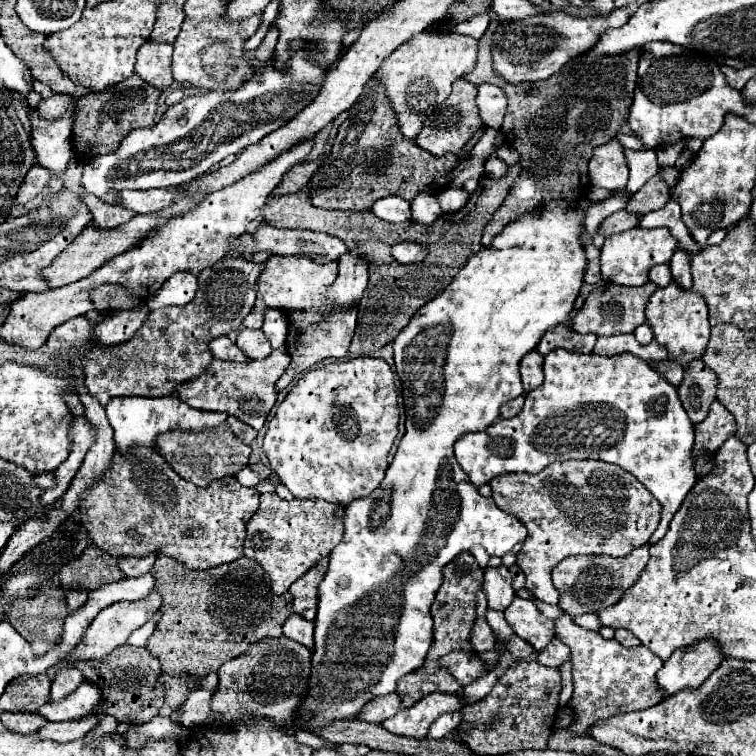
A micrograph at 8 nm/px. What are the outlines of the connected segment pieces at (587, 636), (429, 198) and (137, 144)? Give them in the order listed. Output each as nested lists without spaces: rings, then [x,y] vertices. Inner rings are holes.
[[[568,613],[556,619],[556,635],[570,647],[572,651],[572,681],[574,693],[570,699],[570,709],[574,713],[574,721],[568,731],[586,737],[588,729],[604,719],[610,719],[620,713],[642,711],[658,705],[664,695],[658,689],[656,673],[662,667],[658,655],[648,651],[648,647],[622,647],[616,639],[602,639],[598,631],[588,631],[576,625]]]
[[[418,193],[410,203],[410,209],[412,209],[412,221],[420,225],[430,225],[442,215],[438,199],[430,193]]]
[[[292,43],[288,73],[272,67],[258,73],[254,83],[242,83],[238,91],[210,91],[188,95],[180,103],[168,107],[152,129],[134,129],[110,155],[100,155],[84,165],[82,185],[88,193],[98,193],[102,201],[116,201],[114,189],[152,189],[174,187],[186,183],[214,165],[226,155],[238,155],[252,143],[282,127],[300,113],[316,95],[326,67],[308,63],[302,53],[304,43]]]

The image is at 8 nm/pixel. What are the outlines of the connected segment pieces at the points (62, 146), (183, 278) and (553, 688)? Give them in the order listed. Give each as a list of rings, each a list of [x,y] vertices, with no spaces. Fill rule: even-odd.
[[[74,103],[74,107],[65,113],[62,117],[56,120],[48,121],[48,119],[42,119],[38,109],[30,107],[28,105],[28,117],[30,117],[30,127],[32,127],[32,133],[30,133],[30,143],[32,143],[32,149],[36,153],[36,159],[42,167],[46,167],[50,173],[54,175],[62,175],[66,169],[68,169],[68,161],[72,157],[72,145],[70,145],[70,133],[72,133],[72,127],[74,123],[74,113],[78,109],[77,103]]]
[[[178,271],[174,273],[158,291],[154,297],[146,299],[146,305],[150,309],[160,309],[166,305],[182,305],[188,303],[198,288],[198,275],[192,275],[190,271]]]
[[[520,661],[512,665],[492,687],[492,691],[474,705],[464,707],[464,721],[474,721],[474,731],[466,735],[466,743],[476,755],[504,755],[510,751],[526,751],[526,749],[548,749],[548,737],[554,727],[554,715],[558,709],[558,695],[562,689],[562,677],[556,667],[546,667],[538,661]]]

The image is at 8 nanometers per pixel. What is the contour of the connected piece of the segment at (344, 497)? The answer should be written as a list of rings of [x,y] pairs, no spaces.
[[[356,357],[356,359],[350,359],[350,361],[336,361],[336,363],[328,363],[322,369],[308,371],[290,389],[290,393],[286,395],[286,399],[280,403],[276,415],[268,423],[268,431],[264,435],[264,453],[270,459],[272,471],[280,477],[280,483],[286,485],[296,499],[324,499],[328,503],[338,503],[342,507],[348,507],[348,503],[352,503],[354,499],[368,497],[382,483],[382,479],[384,479],[384,471],[388,469],[388,451],[390,451],[390,447],[392,447],[392,443],[394,443],[394,439],[398,435],[398,401],[396,399],[398,399],[398,395],[396,395],[394,373],[392,373],[392,369],[388,367],[388,363],[384,359]]]

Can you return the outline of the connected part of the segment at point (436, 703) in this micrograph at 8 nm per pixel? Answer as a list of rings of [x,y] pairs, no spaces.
[[[432,693],[414,703],[408,709],[402,709],[398,715],[382,721],[382,727],[394,735],[406,735],[414,739],[426,737],[426,731],[434,719],[446,711],[456,711],[462,707],[462,701],[448,693]]]

